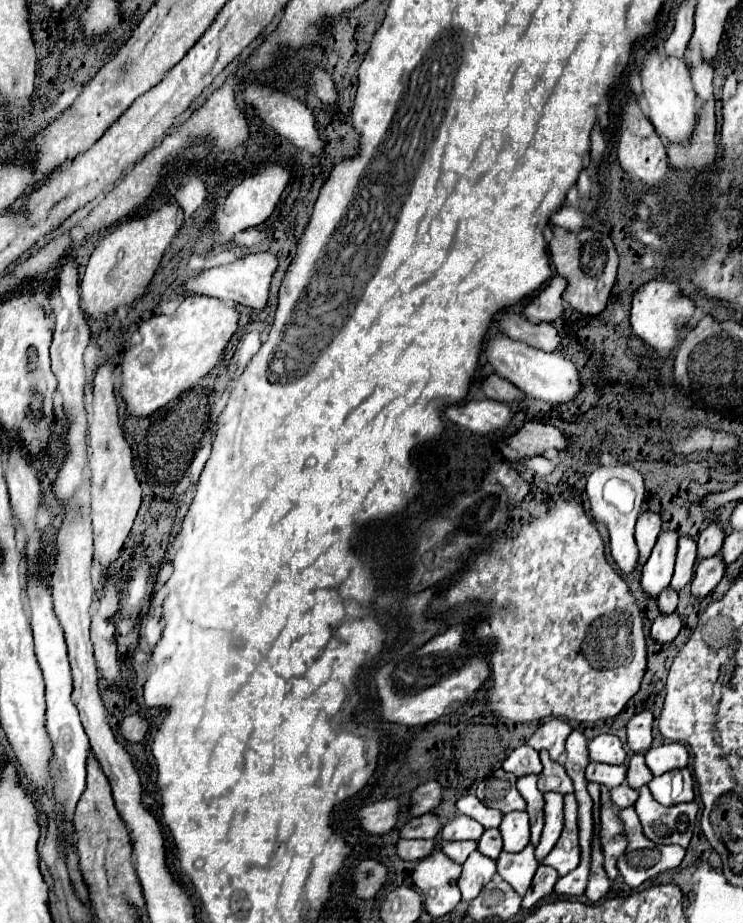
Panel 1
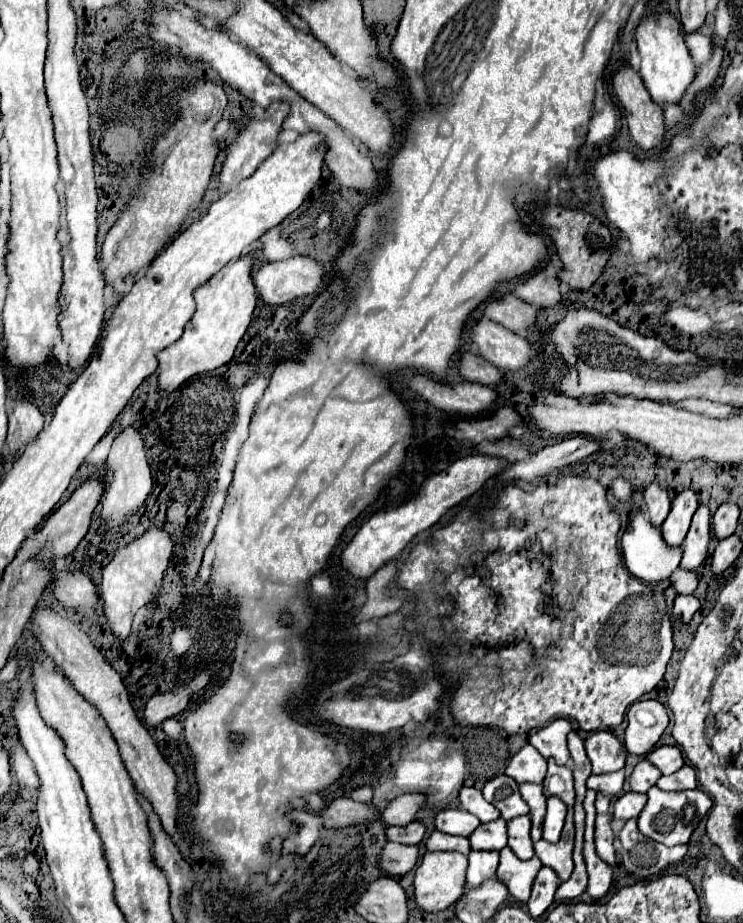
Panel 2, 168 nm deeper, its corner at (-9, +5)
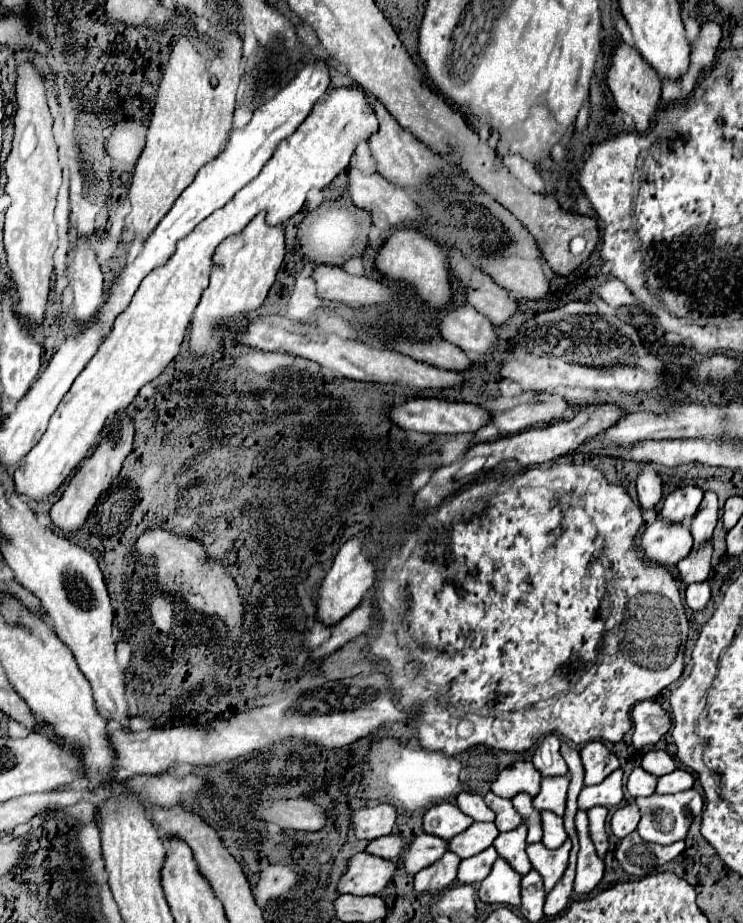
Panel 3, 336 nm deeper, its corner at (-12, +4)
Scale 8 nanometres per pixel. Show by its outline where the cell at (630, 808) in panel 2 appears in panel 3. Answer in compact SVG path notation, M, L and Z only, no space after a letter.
M631 801L631 803L627 803L625 807L621 807L621 809L617 809L617 811L613 813L613 817L611 817L611 831L613 831L619 839L623 839L623 837L627 837L631 831L637 829L639 819L641 819L639 809L637 809L637 805Z

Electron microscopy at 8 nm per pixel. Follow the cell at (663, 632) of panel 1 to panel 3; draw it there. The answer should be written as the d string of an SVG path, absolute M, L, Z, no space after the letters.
M697 583L697 585L689 585L687 591L685 591L685 605L691 609L691 611L701 611L707 601L709 601L709 583Z

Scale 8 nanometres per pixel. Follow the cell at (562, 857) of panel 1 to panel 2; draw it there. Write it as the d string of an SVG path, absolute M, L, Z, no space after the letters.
M568 808L568 816L566 816L566 824L564 824L560 842L551 844L541 839L534 844L534 852L544 866L552 868L558 874L560 882L566 882L574 868L572 848L574 848L574 822L572 822L572 808Z

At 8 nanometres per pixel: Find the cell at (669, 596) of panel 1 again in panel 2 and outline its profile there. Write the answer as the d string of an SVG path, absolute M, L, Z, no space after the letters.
M676 568L674 574L670 576L670 582L672 582L672 586L676 588L678 594L692 594L698 586L698 574L694 570Z

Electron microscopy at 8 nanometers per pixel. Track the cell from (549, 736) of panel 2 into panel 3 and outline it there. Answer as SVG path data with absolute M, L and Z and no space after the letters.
M547 735L533 751L533 765L541 771L543 777L555 777L555 775L565 775L569 769L567 769L567 763L565 759L561 757L561 751L559 751L559 737L557 735Z

